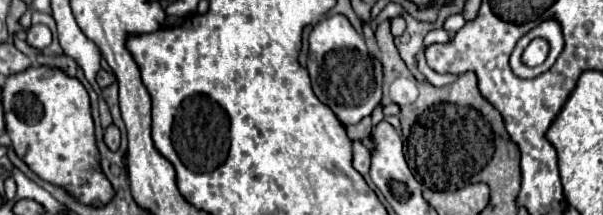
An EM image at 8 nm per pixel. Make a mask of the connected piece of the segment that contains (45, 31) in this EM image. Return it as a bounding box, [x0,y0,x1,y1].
[27,25,51,49]

